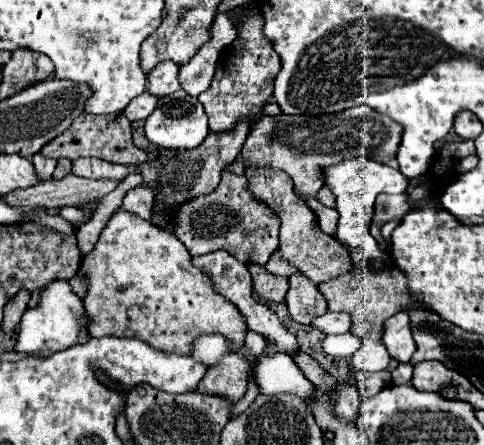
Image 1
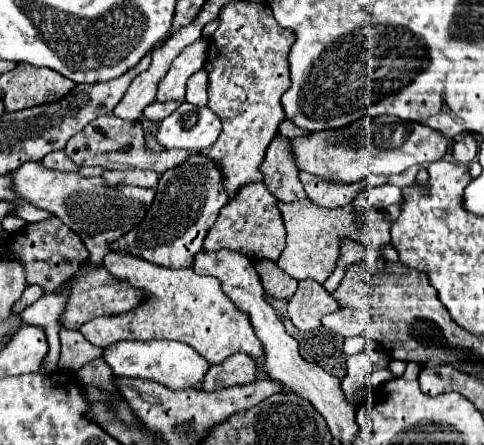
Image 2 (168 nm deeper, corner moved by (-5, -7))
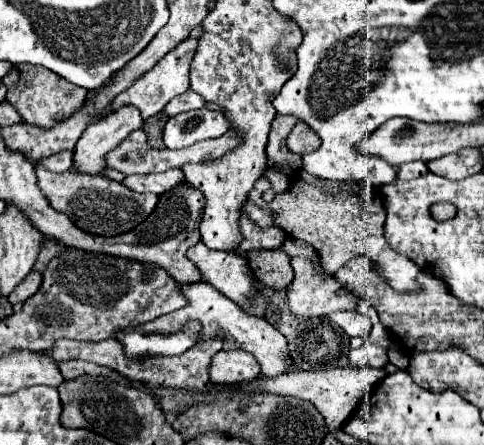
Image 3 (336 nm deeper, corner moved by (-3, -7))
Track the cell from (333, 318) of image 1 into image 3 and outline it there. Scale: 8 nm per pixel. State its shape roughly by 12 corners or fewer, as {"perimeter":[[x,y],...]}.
{"perimeter":[[359,311],[331,313],[349,337],[363,337],[371,331],[371,321]]}

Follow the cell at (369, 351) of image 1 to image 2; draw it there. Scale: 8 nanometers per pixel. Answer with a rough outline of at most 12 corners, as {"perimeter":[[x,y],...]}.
{"perimeter":[[389,367],[371,373],[375,387],[395,379]]}

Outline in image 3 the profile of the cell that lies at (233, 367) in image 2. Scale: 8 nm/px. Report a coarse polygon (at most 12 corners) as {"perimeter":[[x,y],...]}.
{"perimeter":[[219,351],[211,383],[247,383],[261,373],[247,351]]}

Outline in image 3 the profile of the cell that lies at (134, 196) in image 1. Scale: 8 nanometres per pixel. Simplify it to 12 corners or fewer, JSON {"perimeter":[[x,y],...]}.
{"perimeter":[[103,175],[37,181],[53,209],[93,235],[119,235],[153,213],[157,195]]}

